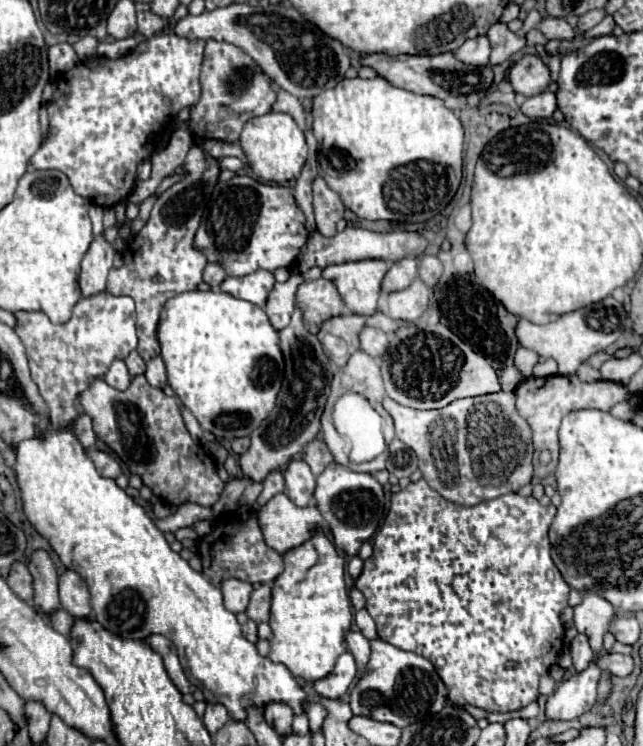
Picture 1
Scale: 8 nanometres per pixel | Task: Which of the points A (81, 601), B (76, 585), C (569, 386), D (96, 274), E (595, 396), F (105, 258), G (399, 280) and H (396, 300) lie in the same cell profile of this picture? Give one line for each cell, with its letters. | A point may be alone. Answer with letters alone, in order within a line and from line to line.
A B
C E
D F
G
H

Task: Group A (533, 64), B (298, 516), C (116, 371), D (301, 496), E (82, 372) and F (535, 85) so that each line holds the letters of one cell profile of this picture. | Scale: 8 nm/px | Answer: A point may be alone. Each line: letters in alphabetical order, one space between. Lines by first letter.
A F
B
C
D
E

